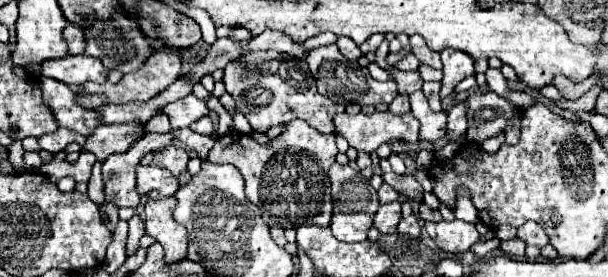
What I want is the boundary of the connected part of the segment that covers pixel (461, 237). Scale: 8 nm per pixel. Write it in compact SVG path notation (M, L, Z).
M462 220L426 222L424 228L444 252L468 252L476 242L480 242L480 232L476 226Z

